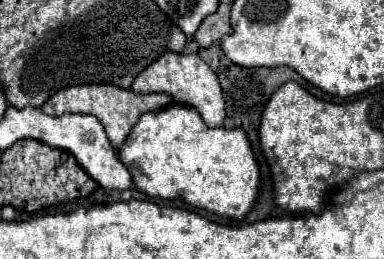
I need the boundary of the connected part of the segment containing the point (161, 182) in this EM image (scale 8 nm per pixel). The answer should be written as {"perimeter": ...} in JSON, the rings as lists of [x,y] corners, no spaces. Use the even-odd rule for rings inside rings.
{"perimeter":[[[182,104],[142,114],[118,148],[118,158],[130,170],[136,190],[154,198],[184,200],[224,218],[244,218],[258,196],[260,170],[244,130],[206,128],[200,114]]]}

